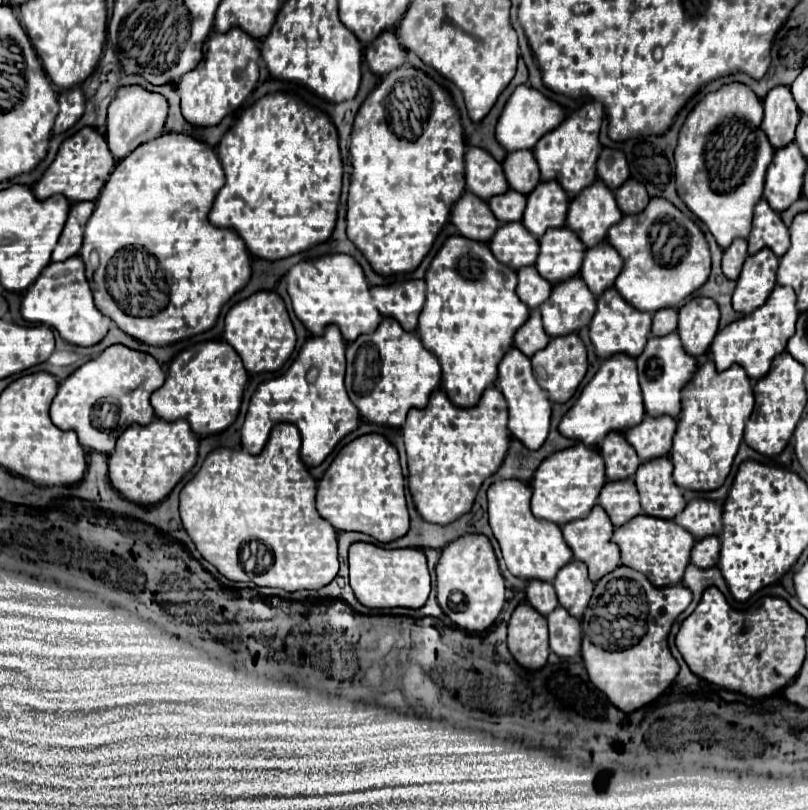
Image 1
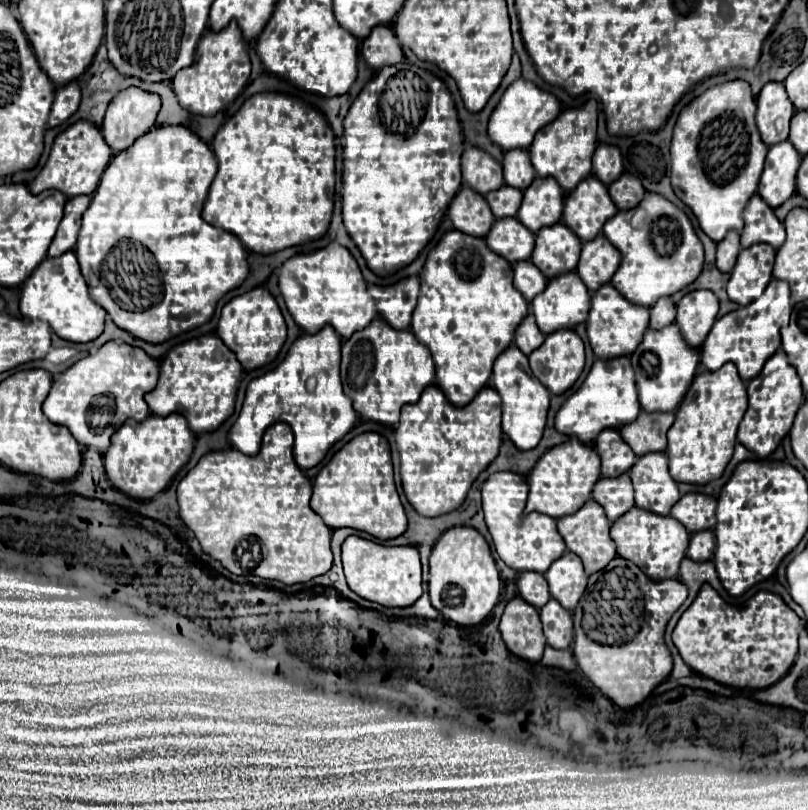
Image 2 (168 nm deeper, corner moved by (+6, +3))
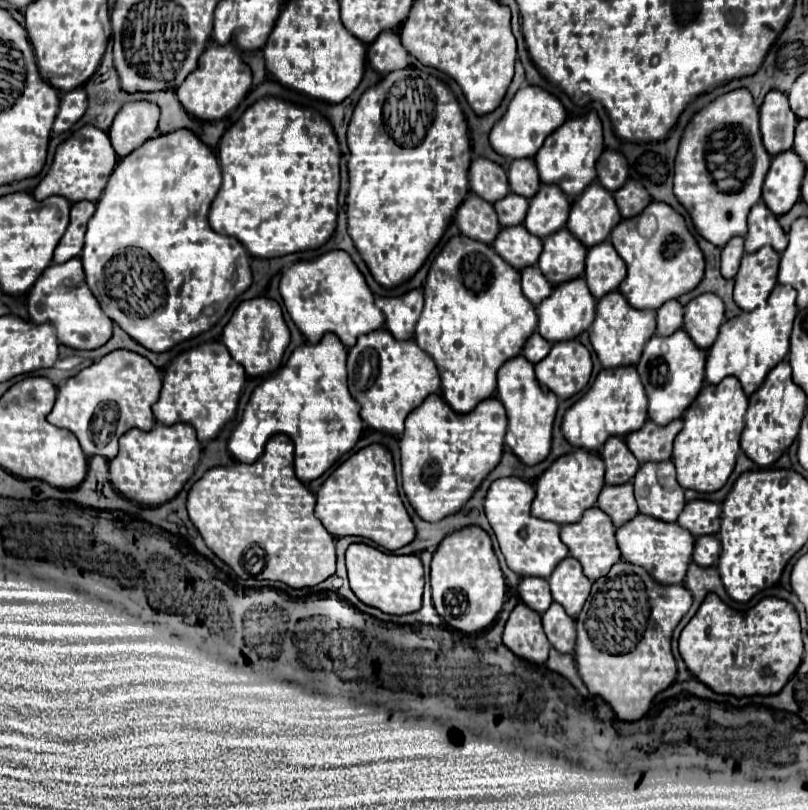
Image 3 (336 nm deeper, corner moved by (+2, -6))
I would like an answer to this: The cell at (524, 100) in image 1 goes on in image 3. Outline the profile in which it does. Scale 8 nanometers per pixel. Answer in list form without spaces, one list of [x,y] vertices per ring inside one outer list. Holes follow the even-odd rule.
[[[523,86],[513,96],[505,116],[491,128],[489,140],[491,140],[493,150],[501,156],[533,158],[537,154],[537,150],[541,148],[545,136],[549,136],[549,132],[557,130],[565,122],[565,118],[567,118],[565,108],[553,94],[545,92],[539,86]]]

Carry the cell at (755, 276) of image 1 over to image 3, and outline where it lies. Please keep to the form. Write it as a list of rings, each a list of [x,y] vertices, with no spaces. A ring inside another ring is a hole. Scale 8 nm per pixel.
[[[763,246],[753,254],[745,254],[735,276],[735,302],[743,310],[755,310],[765,304],[777,284],[779,254],[771,246]]]

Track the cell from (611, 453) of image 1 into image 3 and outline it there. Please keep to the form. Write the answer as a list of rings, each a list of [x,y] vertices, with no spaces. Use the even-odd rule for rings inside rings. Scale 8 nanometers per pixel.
[[[611,436],[605,442],[605,446],[601,450],[601,458],[607,466],[605,484],[625,484],[635,476],[635,472],[639,468],[637,458],[629,452],[627,444],[617,436]]]

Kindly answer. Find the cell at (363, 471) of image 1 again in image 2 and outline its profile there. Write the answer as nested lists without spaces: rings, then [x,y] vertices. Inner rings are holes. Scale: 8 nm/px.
[[[361,433],[353,437],[347,445],[343,445],[331,461],[319,471],[313,485],[313,497],[311,497],[311,509],[323,517],[325,525],[331,529],[339,527],[353,527],[357,531],[365,531],[381,541],[399,537],[407,529],[407,517],[403,511],[403,505],[399,501],[399,493],[395,489],[393,481],[393,463],[391,463],[391,451],[389,443],[379,433]]]

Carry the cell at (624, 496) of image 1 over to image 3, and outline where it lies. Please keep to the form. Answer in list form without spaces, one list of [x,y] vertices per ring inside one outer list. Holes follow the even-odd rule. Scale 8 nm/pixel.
[[[621,484],[621,486],[603,486],[597,506],[611,516],[613,524],[619,528],[631,518],[635,518],[637,512],[637,502],[633,496],[633,484]]]

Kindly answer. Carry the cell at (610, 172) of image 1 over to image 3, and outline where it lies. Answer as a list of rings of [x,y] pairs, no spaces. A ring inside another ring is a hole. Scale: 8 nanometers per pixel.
[[[603,150],[603,154],[599,156],[597,160],[597,178],[599,182],[615,192],[617,188],[621,188],[627,180],[627,160],[621,152],[615,152],[615,150]]]

